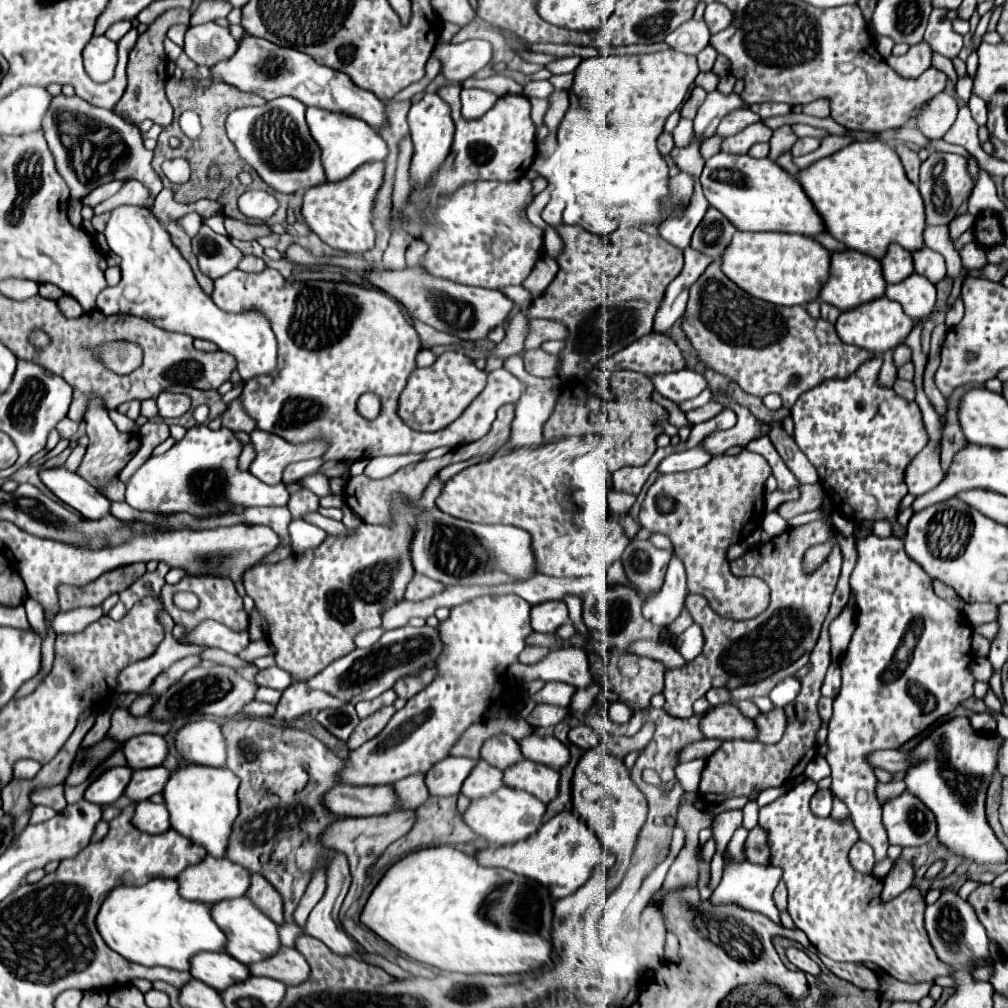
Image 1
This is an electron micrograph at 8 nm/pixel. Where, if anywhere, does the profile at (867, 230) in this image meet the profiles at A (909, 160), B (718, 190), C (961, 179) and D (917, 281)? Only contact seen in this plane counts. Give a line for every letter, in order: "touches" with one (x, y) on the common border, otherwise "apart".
A: touches (903, 166)
B: touches (811, 202)
C: touches (923, 204)
D: apart

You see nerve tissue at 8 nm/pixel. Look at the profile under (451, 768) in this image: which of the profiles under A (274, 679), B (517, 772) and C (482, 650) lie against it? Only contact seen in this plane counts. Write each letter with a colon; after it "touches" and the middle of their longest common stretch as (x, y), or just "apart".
A: apart
B: apart
C: touches (435, 762)

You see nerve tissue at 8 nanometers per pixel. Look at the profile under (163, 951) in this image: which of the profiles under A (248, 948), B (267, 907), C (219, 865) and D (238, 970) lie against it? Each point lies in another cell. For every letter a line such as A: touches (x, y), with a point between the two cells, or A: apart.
A: touches (218, 927)
B: apart
C: touches (187, 898)
D: touches (201, 952)

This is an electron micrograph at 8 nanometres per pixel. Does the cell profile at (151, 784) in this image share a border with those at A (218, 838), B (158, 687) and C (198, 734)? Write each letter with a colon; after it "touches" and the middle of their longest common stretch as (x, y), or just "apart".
A: touches (165, 782)
B: apart
C: apart

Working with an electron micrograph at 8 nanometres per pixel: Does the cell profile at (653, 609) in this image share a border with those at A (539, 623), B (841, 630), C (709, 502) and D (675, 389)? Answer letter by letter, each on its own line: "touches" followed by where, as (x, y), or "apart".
A: apart
B: apart
C: touches (685, 571)
D: apart

